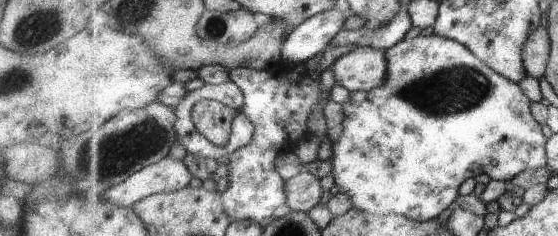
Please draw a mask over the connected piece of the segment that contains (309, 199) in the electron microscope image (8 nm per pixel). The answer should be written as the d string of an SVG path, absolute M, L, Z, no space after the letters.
M302 171L287 182L289 204L294 212L308 213L322 203L325 190L315 172Z

